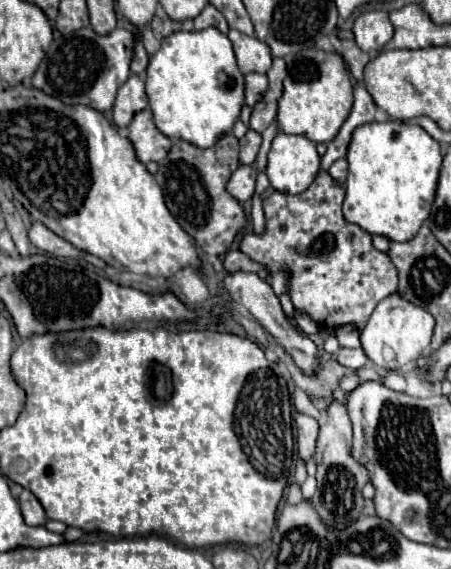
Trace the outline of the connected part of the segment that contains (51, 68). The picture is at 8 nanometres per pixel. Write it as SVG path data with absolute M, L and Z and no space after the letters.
M91 26L71 32L67 36L55 34L51 48L37 68L37 78L33 74L33 86L57 96L65 104L85 104L99 112L113 106L115 94L129 78L129 64L135 54L137 32L127 28L115 28L113 32L101 36Z

